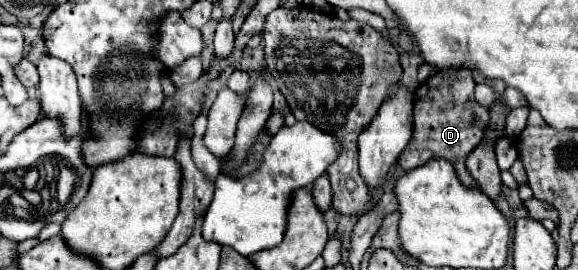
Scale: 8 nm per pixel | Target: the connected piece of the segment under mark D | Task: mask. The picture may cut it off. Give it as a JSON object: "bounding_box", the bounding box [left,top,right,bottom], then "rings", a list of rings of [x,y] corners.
{"bounding_box":[399,71,489,187],"rings":[[[439,71],[415,89],[413,139],[399,157],[399,165],[405,171],[421,167],[431,159],[443,157],[455,167],[461,183],[465,187],[473,187],[473,179],[467,173],[465,159],[483,141],[485,129],[489,127],[489,109],[475,101],[473,87],[475,81],[471,77],[471,71],[455,71],[455,75],[443,75],[443,71]]]}

